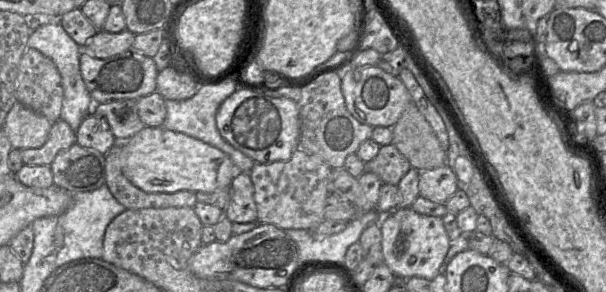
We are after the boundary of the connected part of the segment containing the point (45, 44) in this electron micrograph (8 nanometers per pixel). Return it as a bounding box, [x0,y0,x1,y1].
[27,18,95,132]

